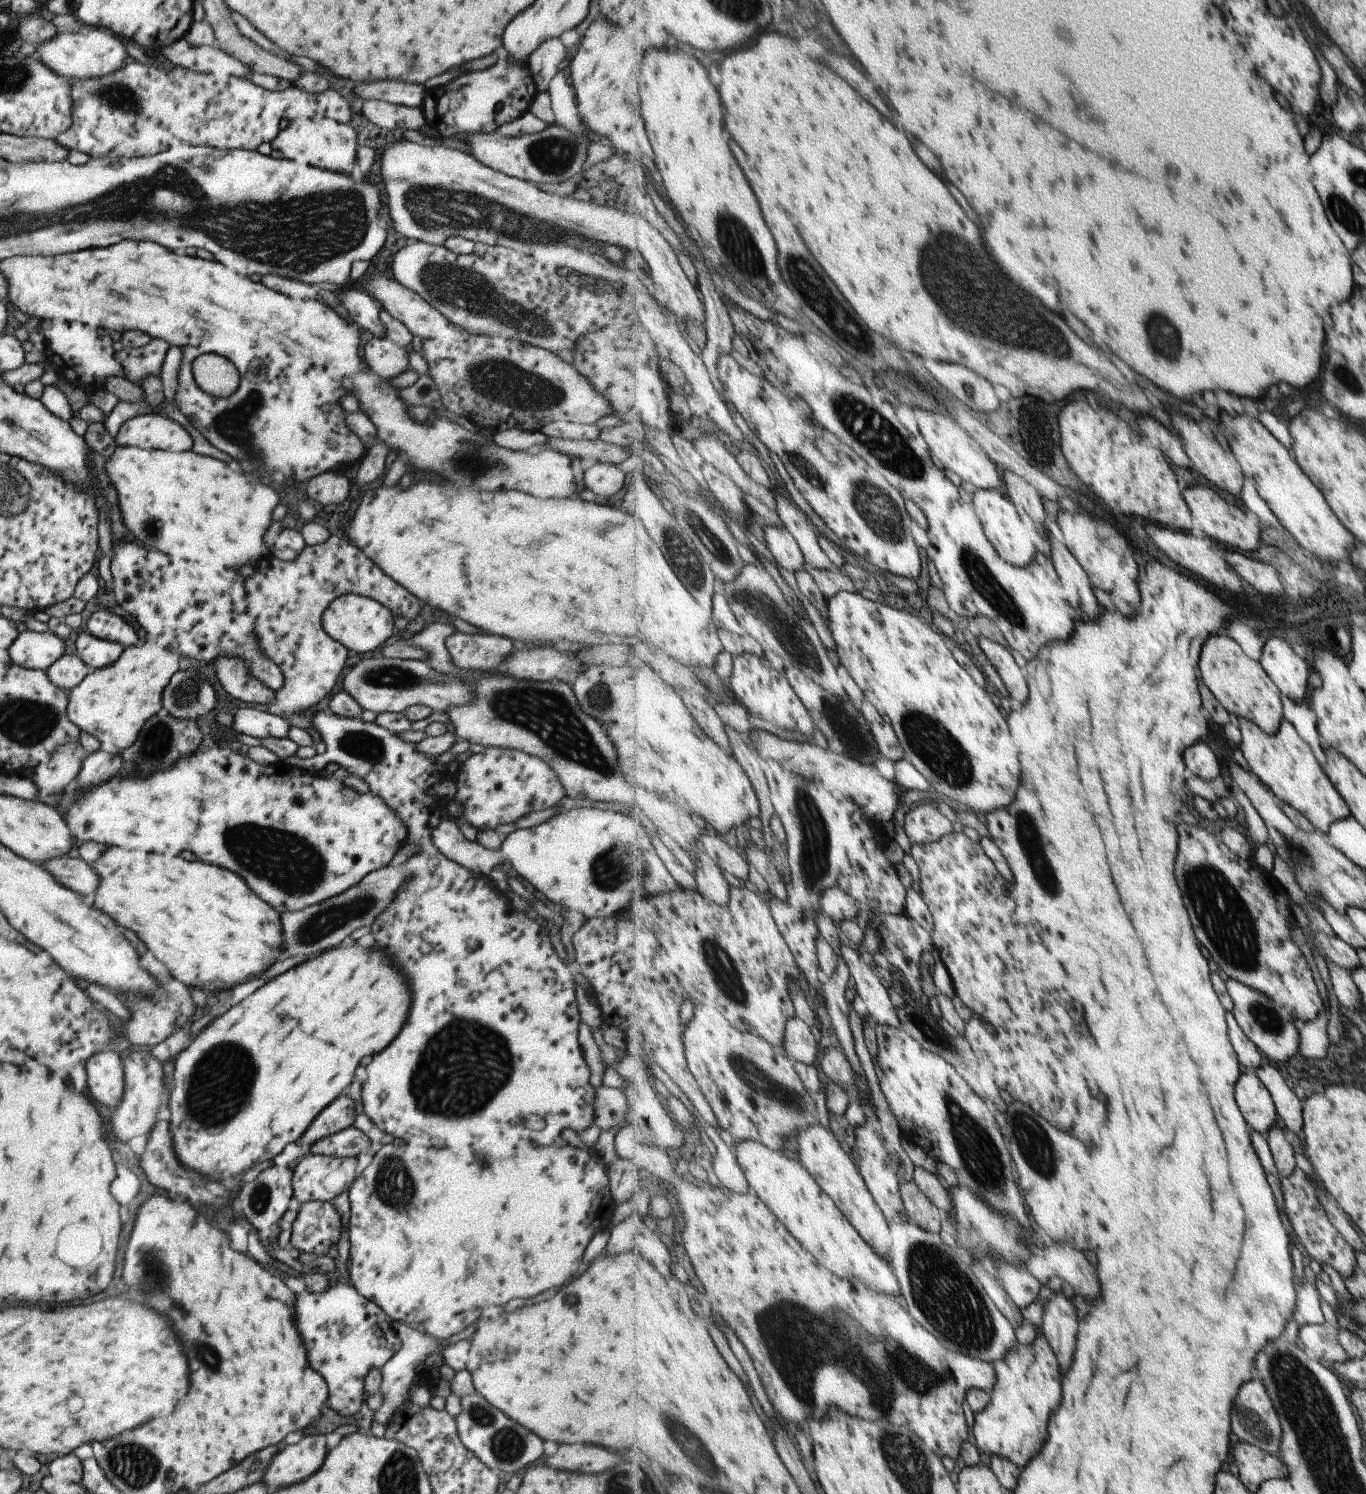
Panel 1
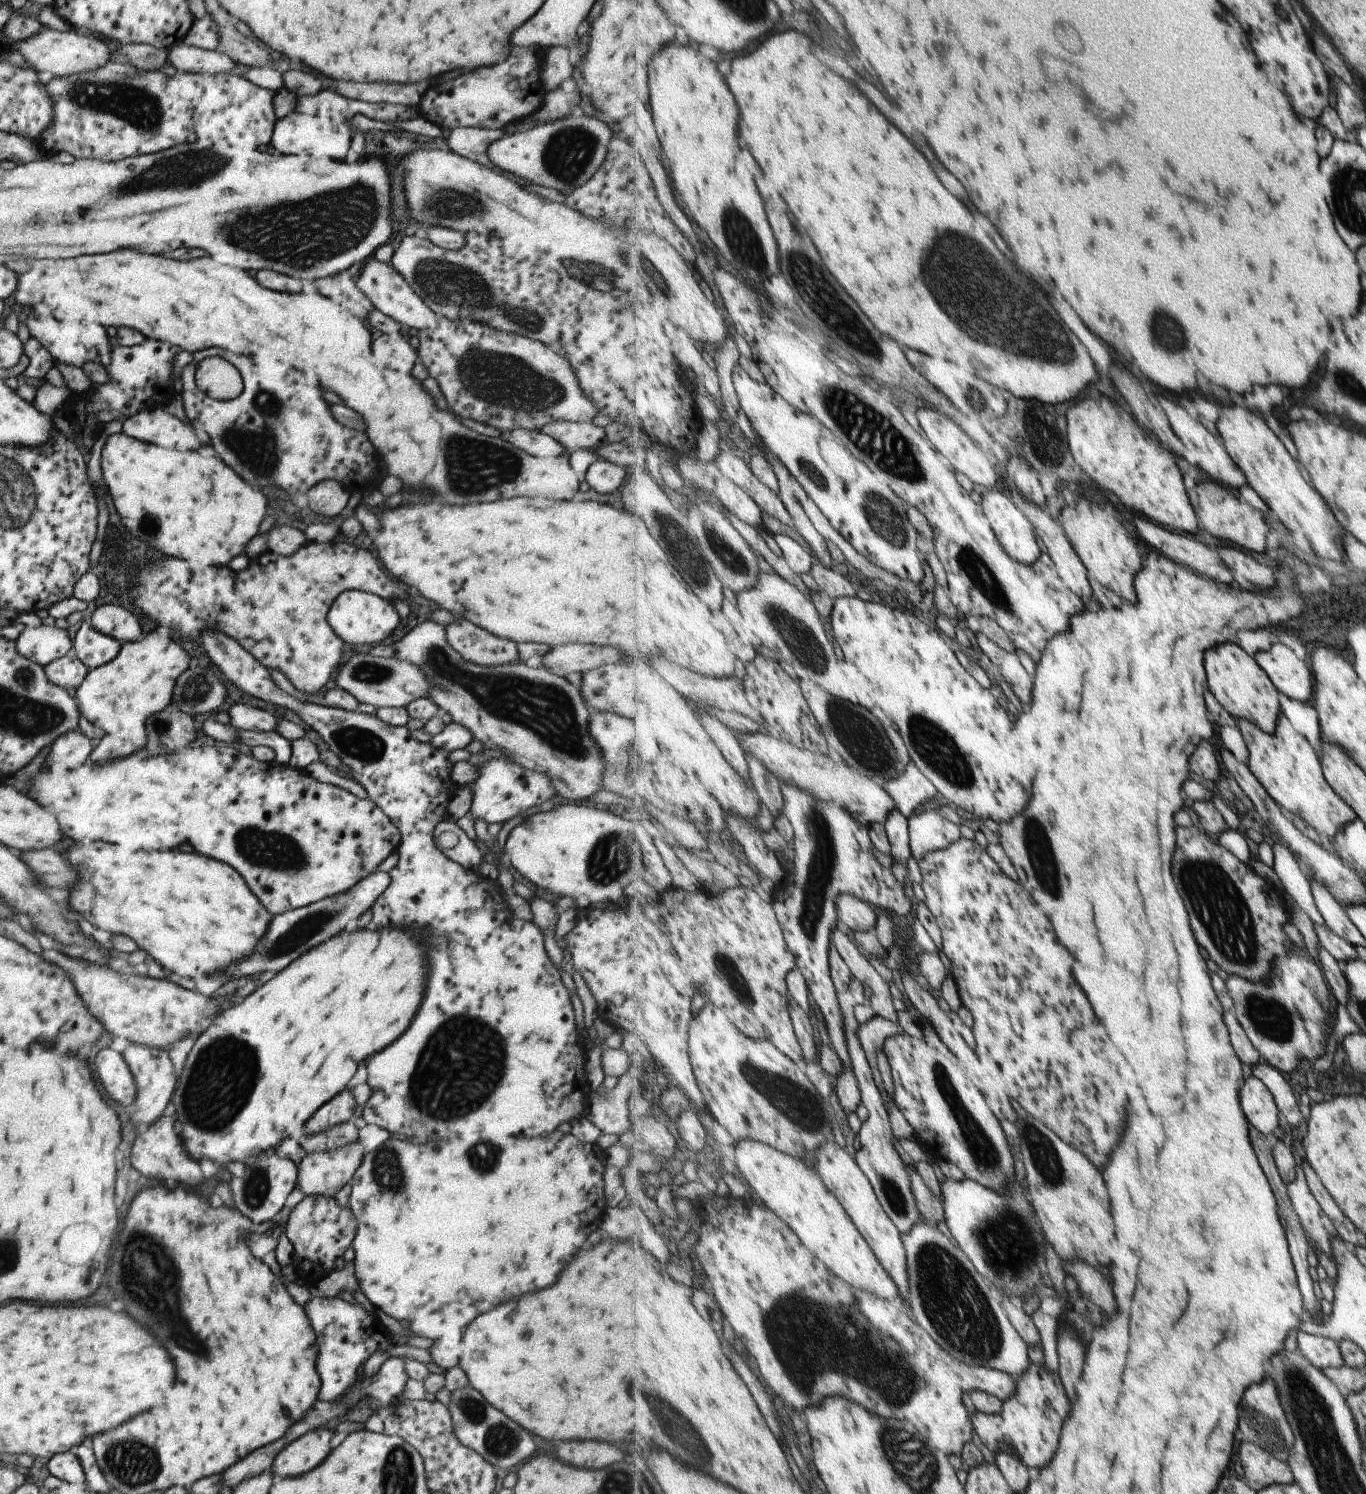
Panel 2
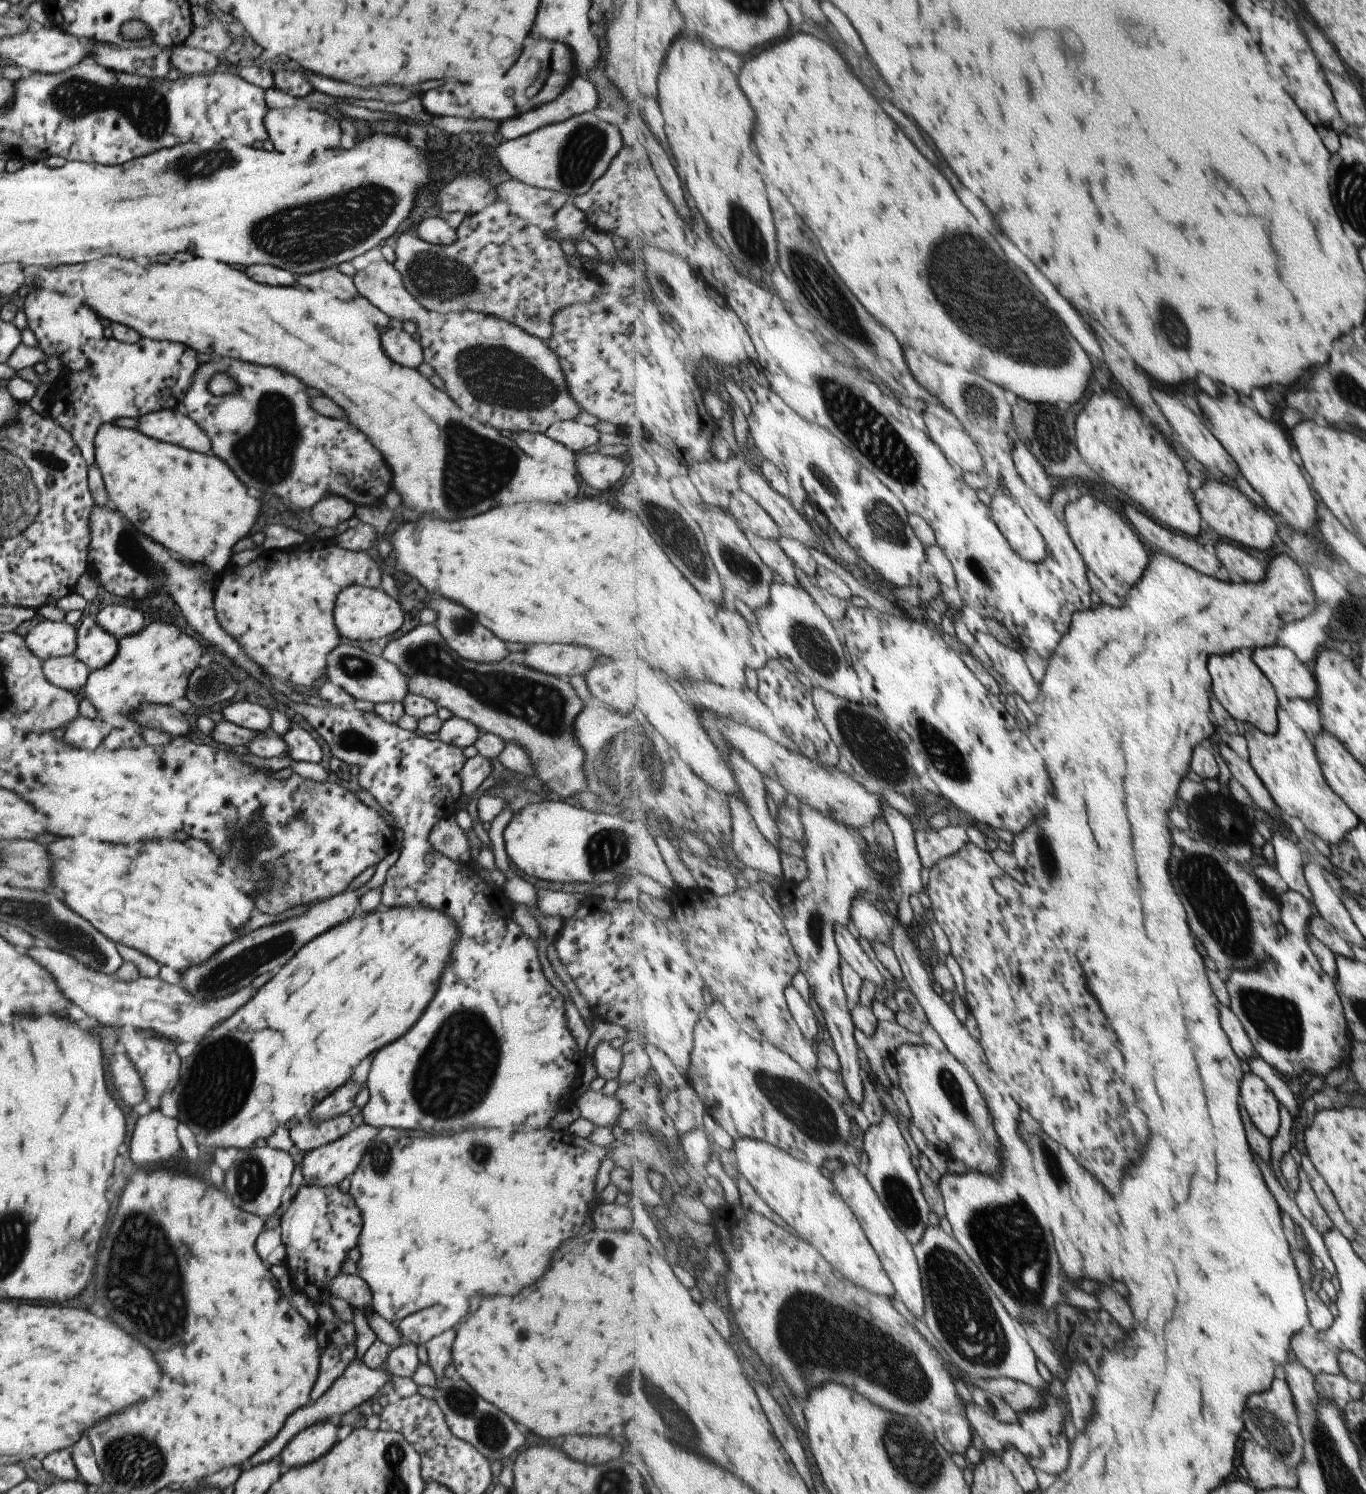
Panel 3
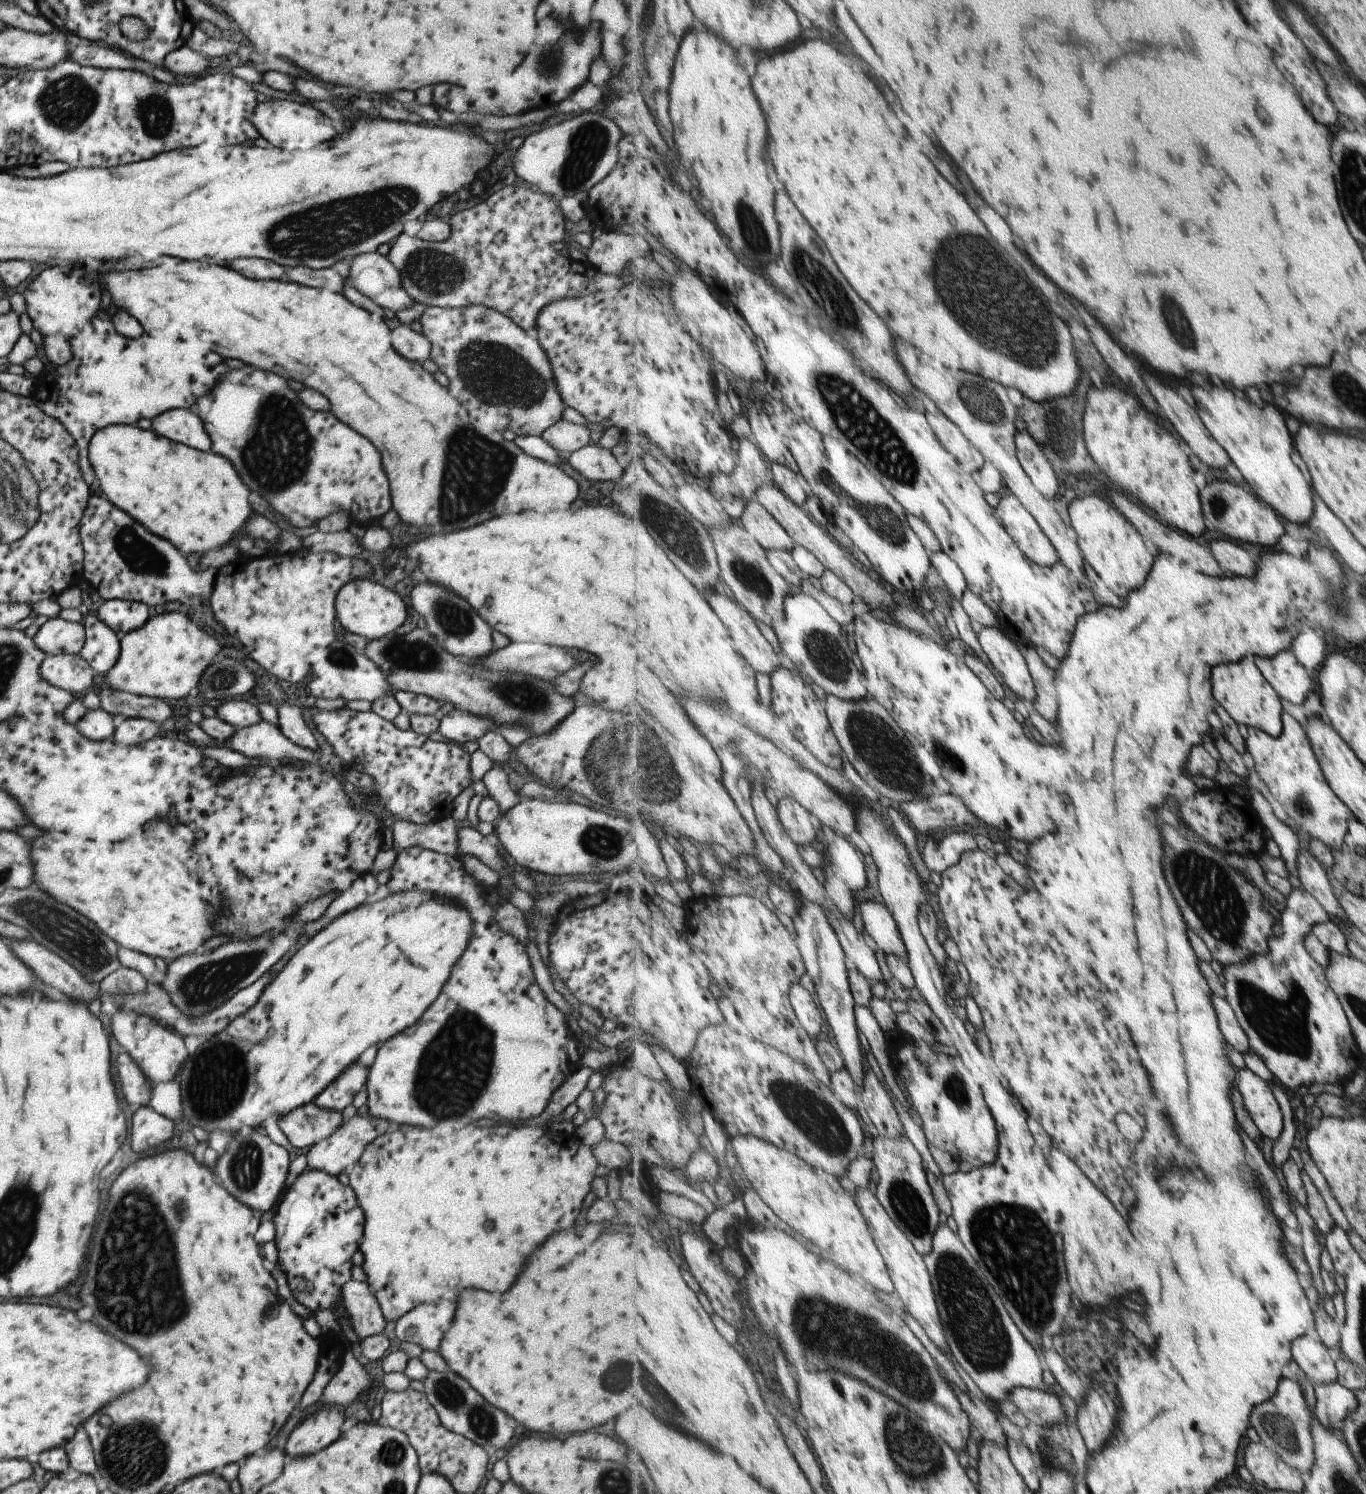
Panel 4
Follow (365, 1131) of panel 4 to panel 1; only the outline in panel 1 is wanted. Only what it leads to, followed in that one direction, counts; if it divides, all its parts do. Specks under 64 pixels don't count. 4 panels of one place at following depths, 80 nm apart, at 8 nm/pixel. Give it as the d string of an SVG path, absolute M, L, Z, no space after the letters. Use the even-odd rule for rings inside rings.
M309 1154L291 1174L292 1197L299 1204L311 1201L330 1202L353 1183L356 1158L335 1158Z

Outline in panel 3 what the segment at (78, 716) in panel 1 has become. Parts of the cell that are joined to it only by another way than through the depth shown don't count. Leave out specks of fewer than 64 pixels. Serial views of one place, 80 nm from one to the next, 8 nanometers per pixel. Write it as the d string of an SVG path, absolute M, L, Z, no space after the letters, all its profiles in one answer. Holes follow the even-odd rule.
M153 622L139 630L137 634L131 634L118 641L118 650L109 664L90 671L87 676L83 694L85 700L91 704L91 708L97 710L97 717L107 730L115 728L131 728L141 732L141 738L137 734L137 740L133 746L123 746L123 750L141 748L141 746L160 746L167 743L167 738L161 738L157 731L144 729L135 721L135 712L138 704L157 704L167 706L179 698L183 698L183 692L187 690L187 678L189 674L199 666L199 654L203 654L207 646L195 638L195 634L185 634L177 626Z

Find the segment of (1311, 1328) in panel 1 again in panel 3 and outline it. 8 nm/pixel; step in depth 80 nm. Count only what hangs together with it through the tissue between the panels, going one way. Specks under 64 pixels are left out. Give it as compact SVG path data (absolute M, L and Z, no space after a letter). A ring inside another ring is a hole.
M1312 1331L1299 1332L1294 1335L1293 1351L1295 1359L1299 1360L1313 1374L1338 1374L1339 1362L1337 1352L1317 1339Z

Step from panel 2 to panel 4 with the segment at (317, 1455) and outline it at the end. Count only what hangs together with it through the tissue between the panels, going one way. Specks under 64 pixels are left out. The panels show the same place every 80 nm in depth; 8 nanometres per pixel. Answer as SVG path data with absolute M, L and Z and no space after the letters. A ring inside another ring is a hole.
M321 1405L313 1414L305 1416L305 1420L301 1420L301 1426L295 1426L289 1432L285 1452L289 1456L305 1456L321 1450L323 1446L331 1444L335 1436L339 1436L344 1420L343 1410L335 1405Z

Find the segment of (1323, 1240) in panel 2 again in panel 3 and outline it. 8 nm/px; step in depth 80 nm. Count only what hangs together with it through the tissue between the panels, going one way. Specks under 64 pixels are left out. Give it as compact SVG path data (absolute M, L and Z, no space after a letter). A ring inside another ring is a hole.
M1297 1166L1297 1174L1299 1188L1293 1194L1297 1209L1301 1212L1301 1216L1311 1224L1312 1228L1323 1235L1333 1228L1332 1222L1325 1214L1325 1210L1319 1206L1319 1202L1317 1202L1313 1190L1311 1190L1309 1180L1307 1180L1301 1166Z

